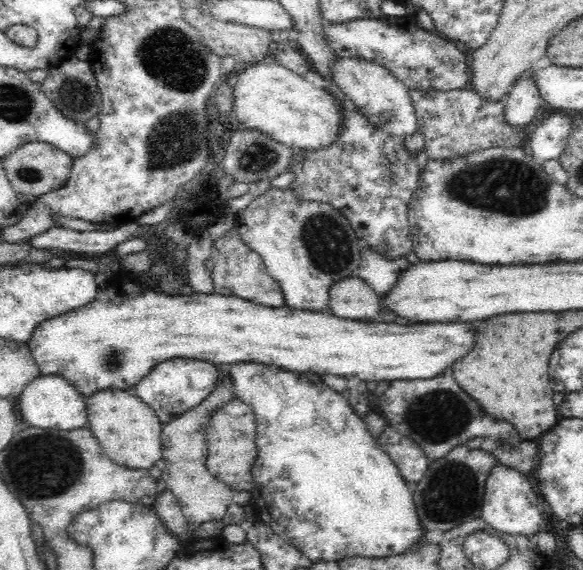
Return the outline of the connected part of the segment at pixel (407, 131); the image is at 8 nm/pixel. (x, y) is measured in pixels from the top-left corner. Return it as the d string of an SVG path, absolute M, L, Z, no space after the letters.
M336 55L334 65L330 65L330 68L337 86L363 113L371 127L384 131L388 136L396 136L400 140L418 131L418 119L408 88L396 79L389 69L367 59L350 59L339 55Z

